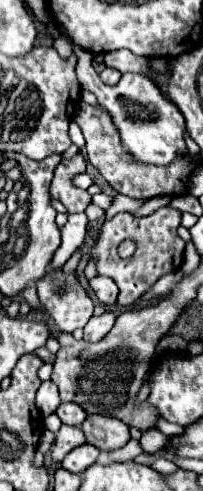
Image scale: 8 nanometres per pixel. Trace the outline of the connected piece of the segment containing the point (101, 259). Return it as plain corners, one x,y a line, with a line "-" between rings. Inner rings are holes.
163,206
157,212
137,218
131,212
121,212
115,214
113,218
105,220
99,236
91,248
91,258
97,264
97,274
99,276
109,276
117,288
119,288
119,306
131,306
139,296
143,296
161,276
175,272
181,262
183,262
183,252
185,252
185,242
179,238
177,228
181,226
181,212
-
131,238
137,242
137,250
131,258
123,260
117,254
117,246
125,240

